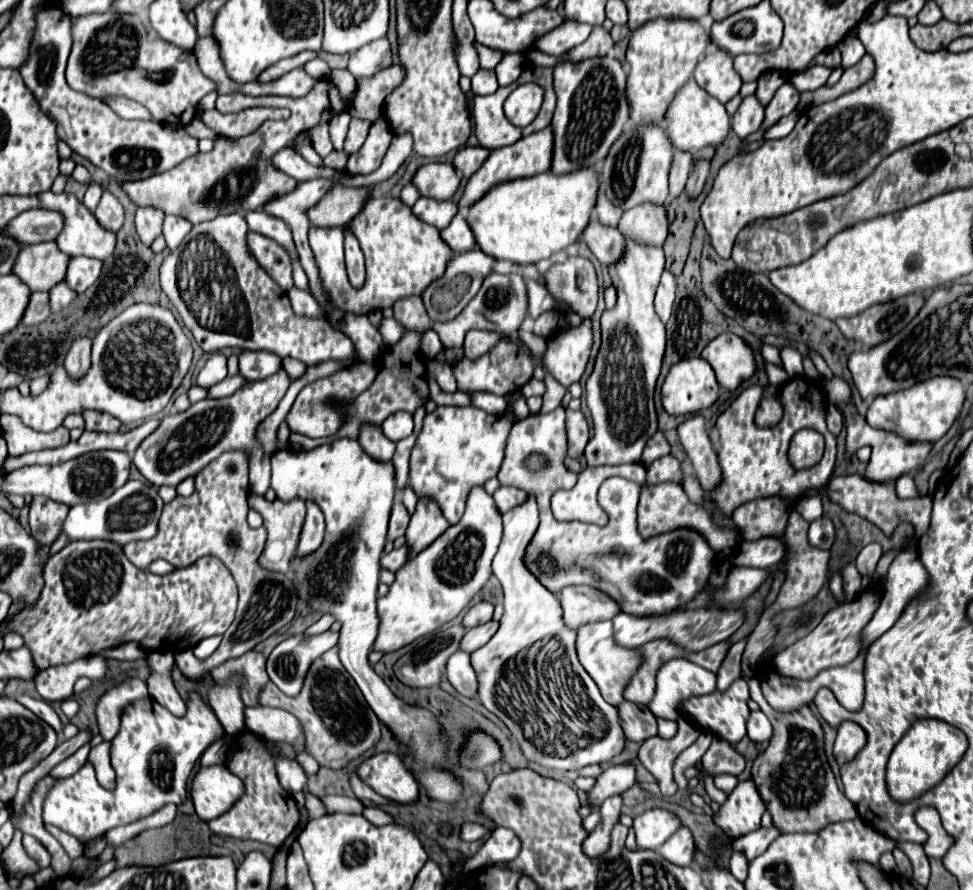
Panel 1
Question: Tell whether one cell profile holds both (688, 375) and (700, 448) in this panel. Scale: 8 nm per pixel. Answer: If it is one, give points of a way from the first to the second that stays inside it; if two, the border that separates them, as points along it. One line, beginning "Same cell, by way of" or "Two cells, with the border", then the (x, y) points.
Two cells, with the border (682, 419), (702, 413)

